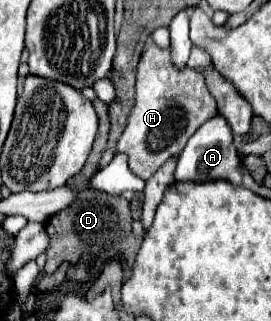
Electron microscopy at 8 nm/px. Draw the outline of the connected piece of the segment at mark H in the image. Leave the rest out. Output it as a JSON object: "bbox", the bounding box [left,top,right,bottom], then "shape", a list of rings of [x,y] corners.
{"bbox":[115,46,217,180],"shape":[[[149,46],[137,64],[135,74],[135,104],[129,112],[125,130],[117,142],[115,154],[127,154],[129,170],[143,180],[149,180],[171,156],[181,154],[195,130],[215,116],[217,104],[205,88],[205,78],[197,70],[177,70],[171,64],[169,50]]]}

